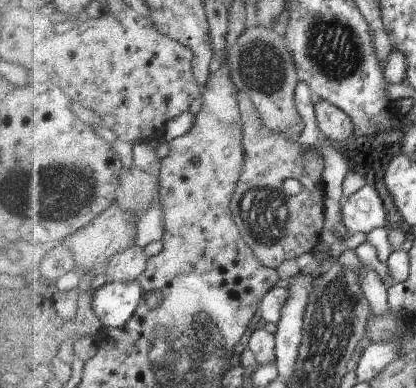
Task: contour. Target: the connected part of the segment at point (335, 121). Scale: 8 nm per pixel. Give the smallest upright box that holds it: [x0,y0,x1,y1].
[314,99,354,141]

